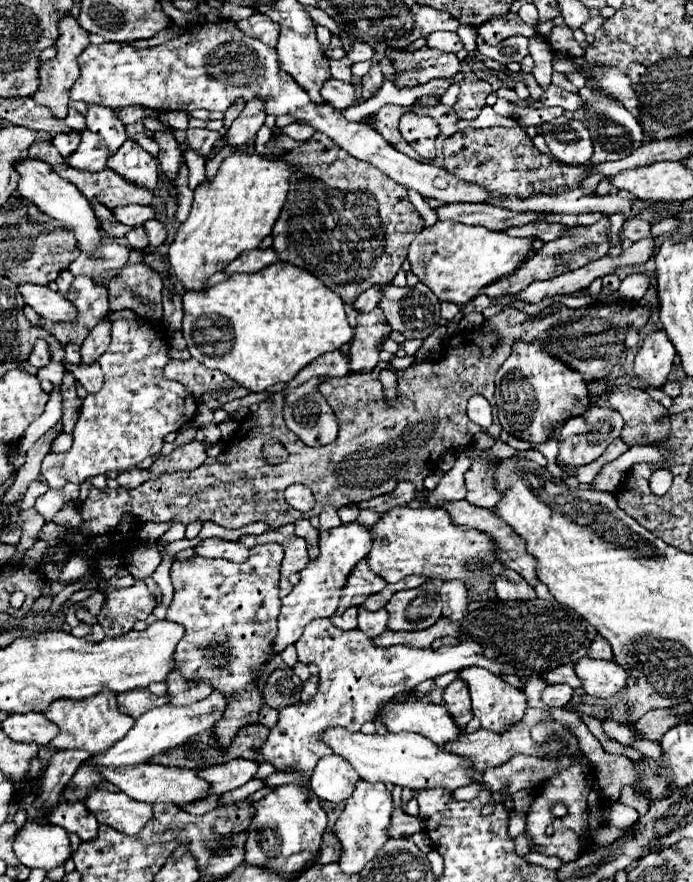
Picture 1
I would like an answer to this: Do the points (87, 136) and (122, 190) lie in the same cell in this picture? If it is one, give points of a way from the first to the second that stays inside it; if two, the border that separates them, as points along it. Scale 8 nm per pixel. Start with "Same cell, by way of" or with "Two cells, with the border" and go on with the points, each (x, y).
Two cells, with the border (67, 161), (70, 167), (75, 167), (77, 170), (82, 171), (98, 172), (103, 171), (105, 168), (107, 168)

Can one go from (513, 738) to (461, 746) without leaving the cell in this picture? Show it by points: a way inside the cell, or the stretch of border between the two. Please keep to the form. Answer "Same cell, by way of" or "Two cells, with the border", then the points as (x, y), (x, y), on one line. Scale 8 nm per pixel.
Same cell, by way of (505, 741), (493, 742)

